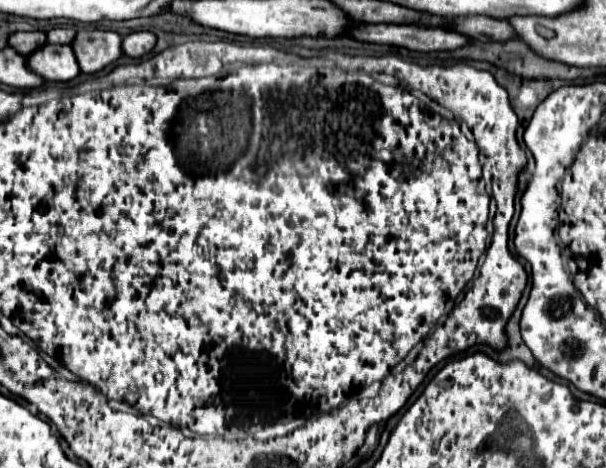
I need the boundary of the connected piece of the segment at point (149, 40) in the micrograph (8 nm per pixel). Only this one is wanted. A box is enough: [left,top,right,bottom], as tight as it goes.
[122,32,156,58]

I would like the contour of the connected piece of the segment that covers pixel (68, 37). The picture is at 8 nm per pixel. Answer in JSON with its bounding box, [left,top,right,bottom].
[46,28,74,44]

